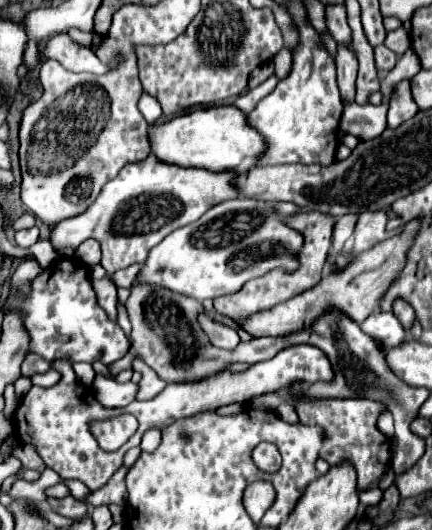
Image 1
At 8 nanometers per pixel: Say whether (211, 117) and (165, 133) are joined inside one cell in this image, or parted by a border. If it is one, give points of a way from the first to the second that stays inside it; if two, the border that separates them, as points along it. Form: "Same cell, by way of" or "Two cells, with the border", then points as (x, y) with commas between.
Same cell, by way of (177, 148)

